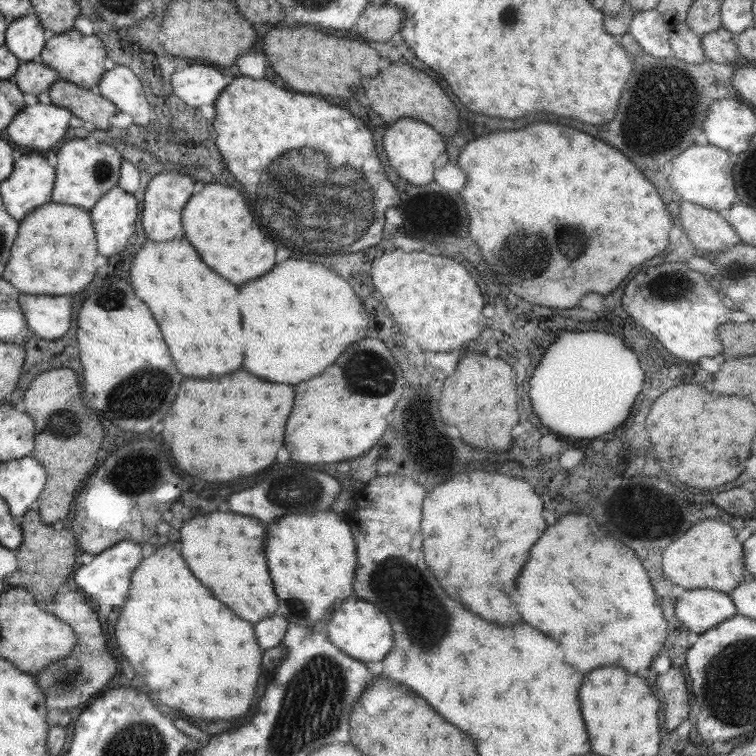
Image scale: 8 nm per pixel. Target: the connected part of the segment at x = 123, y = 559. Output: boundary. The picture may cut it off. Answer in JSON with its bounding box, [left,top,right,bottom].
[73,542,141,606]

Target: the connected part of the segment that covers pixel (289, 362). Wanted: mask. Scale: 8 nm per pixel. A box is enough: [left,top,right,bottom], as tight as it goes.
[239,260,367,384]

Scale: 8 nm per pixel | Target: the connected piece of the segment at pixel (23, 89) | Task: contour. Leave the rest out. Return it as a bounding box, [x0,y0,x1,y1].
[13,61,59,96]

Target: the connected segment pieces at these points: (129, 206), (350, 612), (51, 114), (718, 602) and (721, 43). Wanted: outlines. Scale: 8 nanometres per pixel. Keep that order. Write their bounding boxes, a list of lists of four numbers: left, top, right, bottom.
[[88,186,137,256],[321,595,393,663],[5,102,71,150],[675,588,735,635],[700,28,738,64]]

